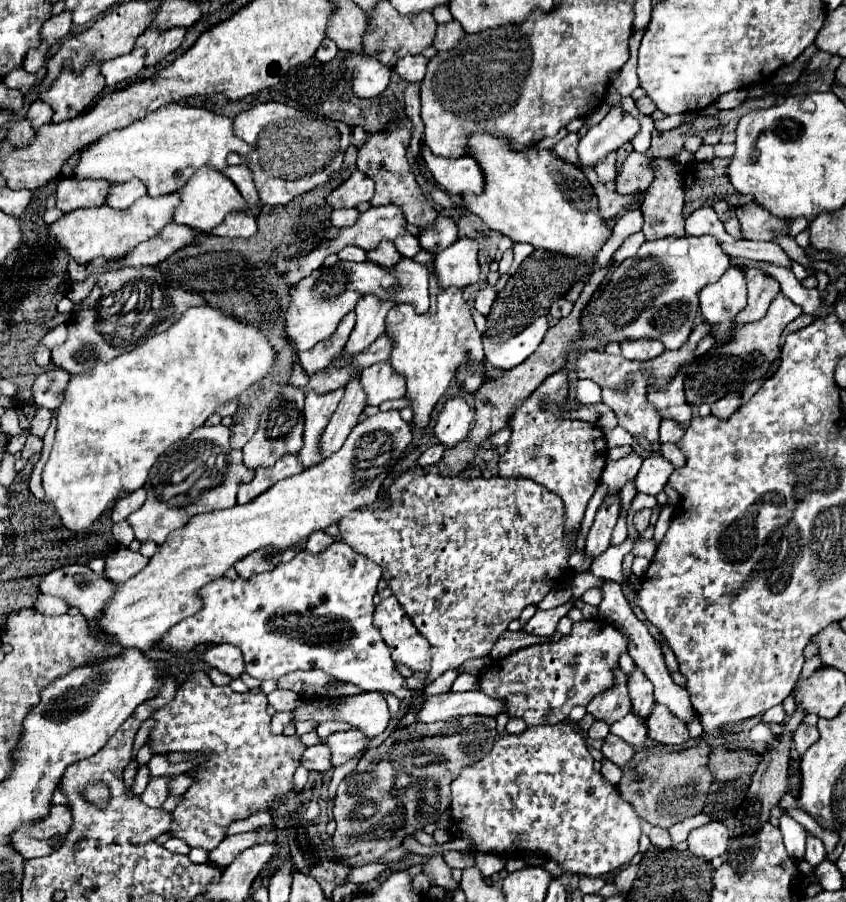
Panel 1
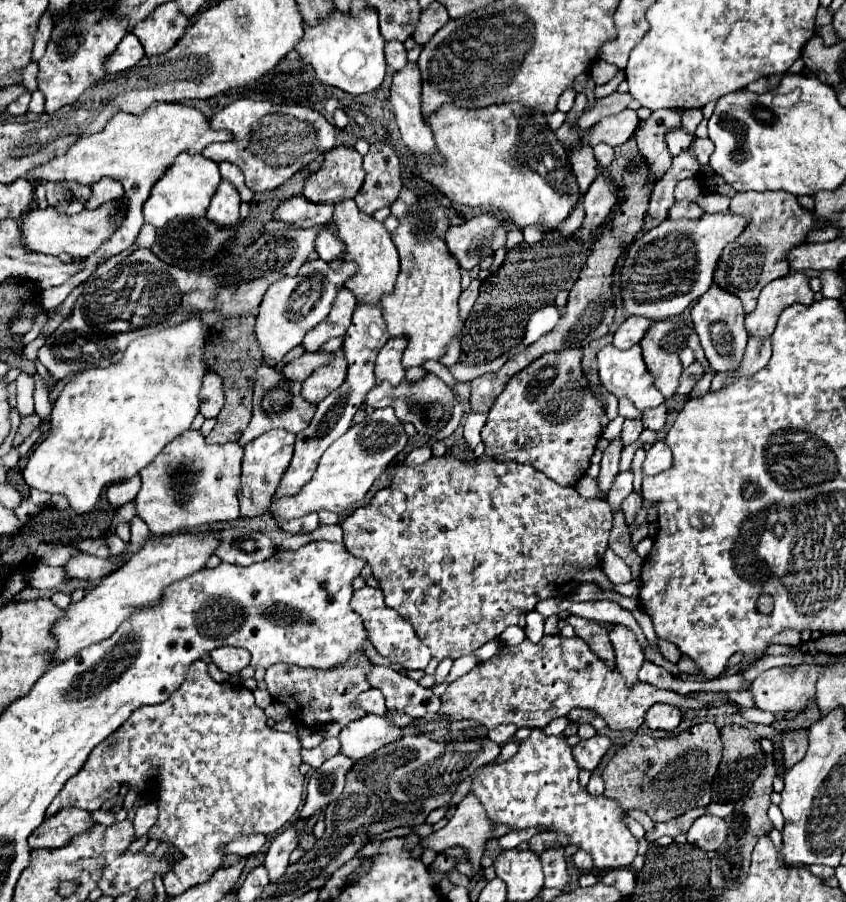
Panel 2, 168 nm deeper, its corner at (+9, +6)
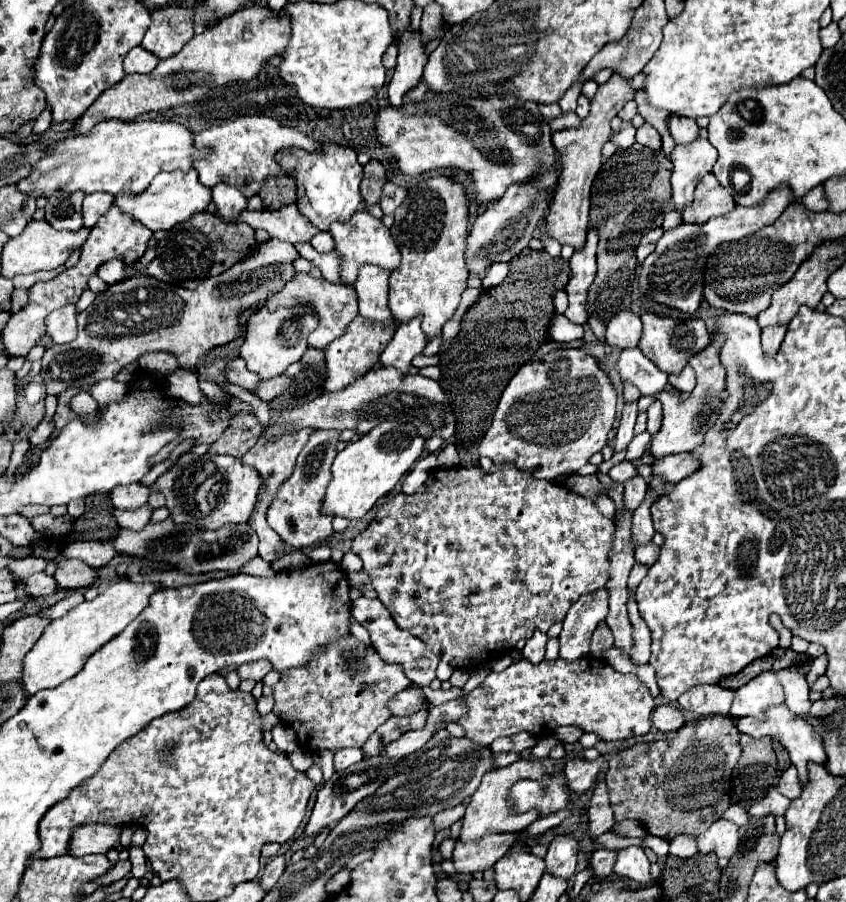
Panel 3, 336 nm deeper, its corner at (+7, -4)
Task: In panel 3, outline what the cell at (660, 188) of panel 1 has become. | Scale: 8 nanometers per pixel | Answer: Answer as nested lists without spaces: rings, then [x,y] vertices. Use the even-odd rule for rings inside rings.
[[[645,122],[641,128],[637,128],[637,142],[647,144],[649,148],[661,150],[661,134],[649,122]]]

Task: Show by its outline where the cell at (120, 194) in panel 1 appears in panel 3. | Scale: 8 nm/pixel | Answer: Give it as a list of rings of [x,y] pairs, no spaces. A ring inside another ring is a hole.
[[[95,192],[95,194],[87,194],[83,200],[83,218],[85,218],[85,226],[93,228],[95,222],[111,208],[113,204],[113,194],[107,192]]]

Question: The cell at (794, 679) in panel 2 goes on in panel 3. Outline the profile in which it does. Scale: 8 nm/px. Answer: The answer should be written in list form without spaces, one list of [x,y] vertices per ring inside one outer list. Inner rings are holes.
[[[761,672],[745,686],[735,690],[735,700],[731,704],[731,712],[735,718],[753,716],[763,718],[763,710],[771,704],[783,702],[783,686],[779,684],[775,672]]]

